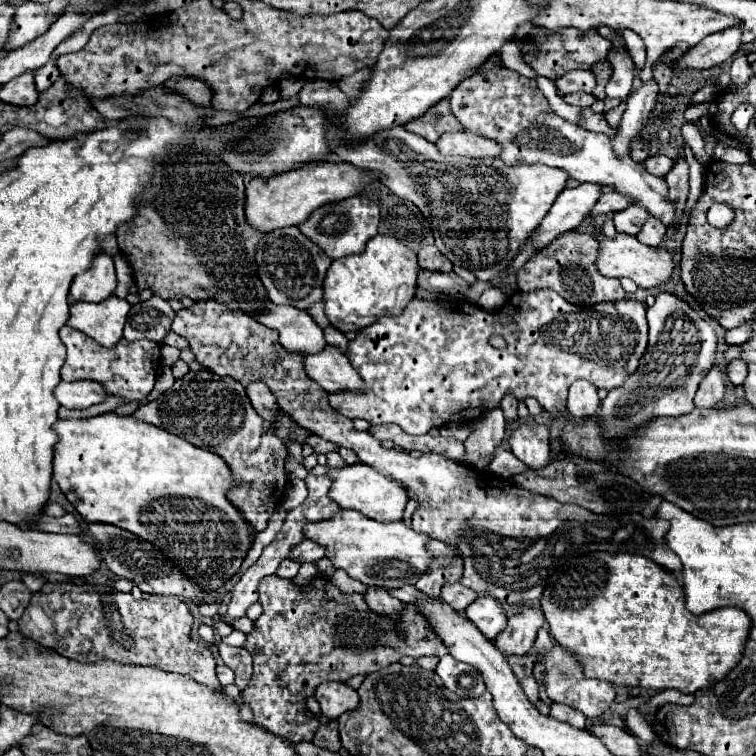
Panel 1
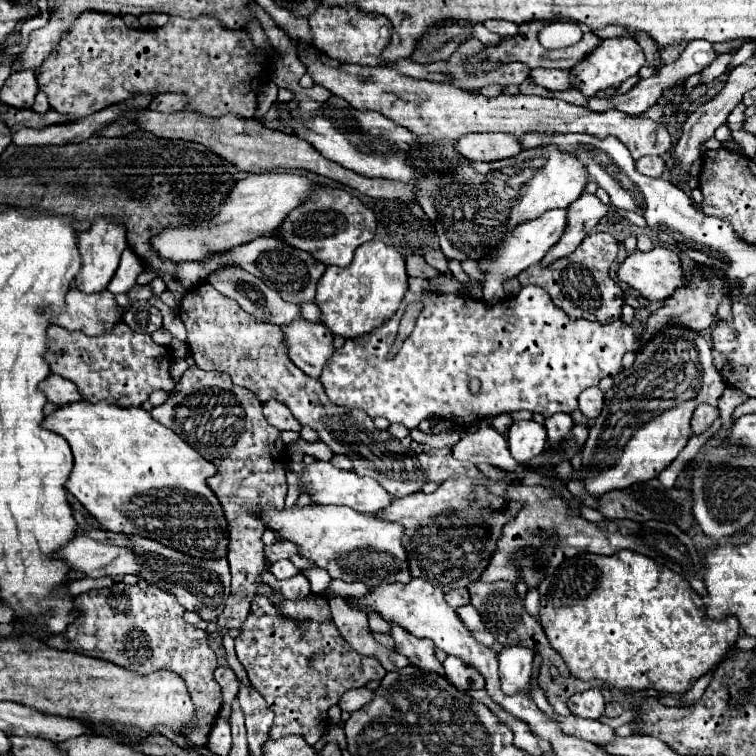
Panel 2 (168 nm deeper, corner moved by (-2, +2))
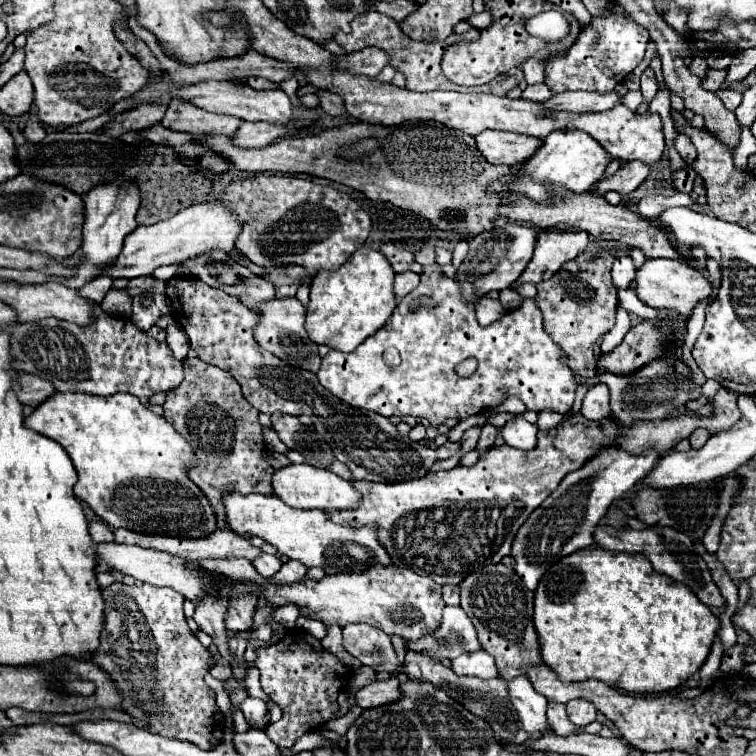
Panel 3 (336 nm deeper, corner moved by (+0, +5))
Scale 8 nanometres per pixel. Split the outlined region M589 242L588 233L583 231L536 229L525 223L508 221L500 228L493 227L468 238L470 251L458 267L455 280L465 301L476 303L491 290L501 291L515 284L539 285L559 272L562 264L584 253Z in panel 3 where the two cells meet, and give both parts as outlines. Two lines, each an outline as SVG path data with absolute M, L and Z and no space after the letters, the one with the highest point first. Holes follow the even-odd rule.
M508 221L500 228L493 227L490 231L468 238L470 251L458 267L455 278L465 301L476 303L491 290L501 291L513 287L532 258L538 233L539 229L531 225Z
M539 229L538 240L532 258L516 284L533 283L539 285L542 280L559 272L562 264L577 258L590 242L588 233L583 231L561 231Z

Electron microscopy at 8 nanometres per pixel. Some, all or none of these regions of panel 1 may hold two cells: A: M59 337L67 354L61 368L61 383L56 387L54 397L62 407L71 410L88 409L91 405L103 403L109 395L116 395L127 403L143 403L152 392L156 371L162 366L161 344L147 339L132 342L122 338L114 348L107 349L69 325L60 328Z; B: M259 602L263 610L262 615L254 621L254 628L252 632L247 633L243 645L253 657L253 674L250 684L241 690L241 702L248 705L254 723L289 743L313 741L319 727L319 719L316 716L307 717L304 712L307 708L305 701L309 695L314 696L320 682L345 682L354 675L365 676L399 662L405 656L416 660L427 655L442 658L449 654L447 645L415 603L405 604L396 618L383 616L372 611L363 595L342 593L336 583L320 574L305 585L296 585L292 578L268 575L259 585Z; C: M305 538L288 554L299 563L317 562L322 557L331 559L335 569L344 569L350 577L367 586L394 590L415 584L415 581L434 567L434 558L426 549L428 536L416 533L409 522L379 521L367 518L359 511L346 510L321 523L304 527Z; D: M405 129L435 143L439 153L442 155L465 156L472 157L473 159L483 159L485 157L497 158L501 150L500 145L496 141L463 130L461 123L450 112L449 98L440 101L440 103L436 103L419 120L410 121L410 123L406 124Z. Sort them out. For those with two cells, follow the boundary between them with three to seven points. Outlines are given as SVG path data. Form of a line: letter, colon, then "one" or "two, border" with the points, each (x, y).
A: two, border (61, 380), (97, 380), (105, 387), (109, 394)
B: one
C: two, border (305, 538), (311, 538), (321, 544), (326, 549), (326, 555)
D: two, border (462, 130), (444, 132), (435, 142)

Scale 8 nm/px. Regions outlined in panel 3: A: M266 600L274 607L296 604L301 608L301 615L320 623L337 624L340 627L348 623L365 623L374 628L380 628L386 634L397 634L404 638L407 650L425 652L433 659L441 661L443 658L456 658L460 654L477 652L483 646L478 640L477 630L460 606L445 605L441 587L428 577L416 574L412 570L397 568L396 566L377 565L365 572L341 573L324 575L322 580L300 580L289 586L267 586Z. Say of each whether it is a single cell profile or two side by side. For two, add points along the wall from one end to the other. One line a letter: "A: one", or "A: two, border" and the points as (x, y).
A: two, border (445, 605), (441, 611), (441, 620), (438, 628), (418, 639), (406, 641)

